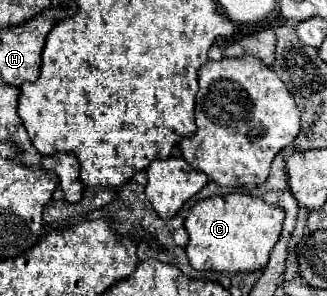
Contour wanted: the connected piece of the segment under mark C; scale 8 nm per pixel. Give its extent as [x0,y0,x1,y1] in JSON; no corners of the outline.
[184,192,284,272]

